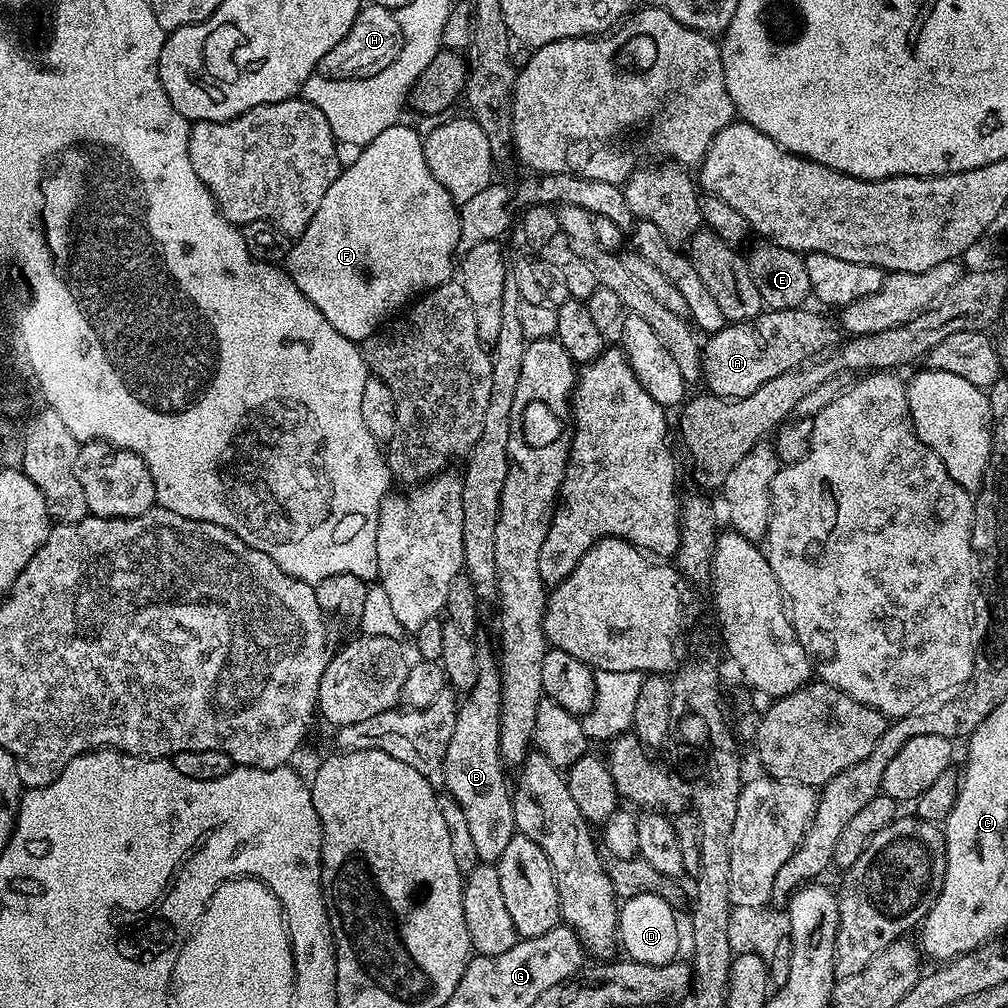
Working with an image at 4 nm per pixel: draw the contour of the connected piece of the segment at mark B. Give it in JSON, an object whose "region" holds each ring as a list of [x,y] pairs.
{"region":[[[484,650],[476,653],[476,681],[472,689],[459,701],[456,710],[456,729],[450,738],[450,746],[446,746],[446,758],[442,769],[447,795],[452,796],[462,812],[466,814],[466,822],[473,836],[477,861],[495,864],[502,858],[510,838],[518,835],[512,809],[510,780],[504,777],[506,765],[500,759],[500,665],[495,655]]]}

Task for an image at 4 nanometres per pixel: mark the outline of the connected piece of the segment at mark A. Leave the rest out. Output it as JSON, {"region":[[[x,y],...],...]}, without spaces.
{"region":[[[807,307],[764,310],[752,320],[728,322],[722,330],[711,333],[702,344],[702,380],[708,383],[711,395],[737,400],[746,394],[754,394],[762,382],[770,382],[770,378],[778,378],[778,374],[792,372],[809,363],[810,358],[819,357],[825,350],[839,345],[841,329],[833,321],[832,325],[826,317],[808,311]]]}

